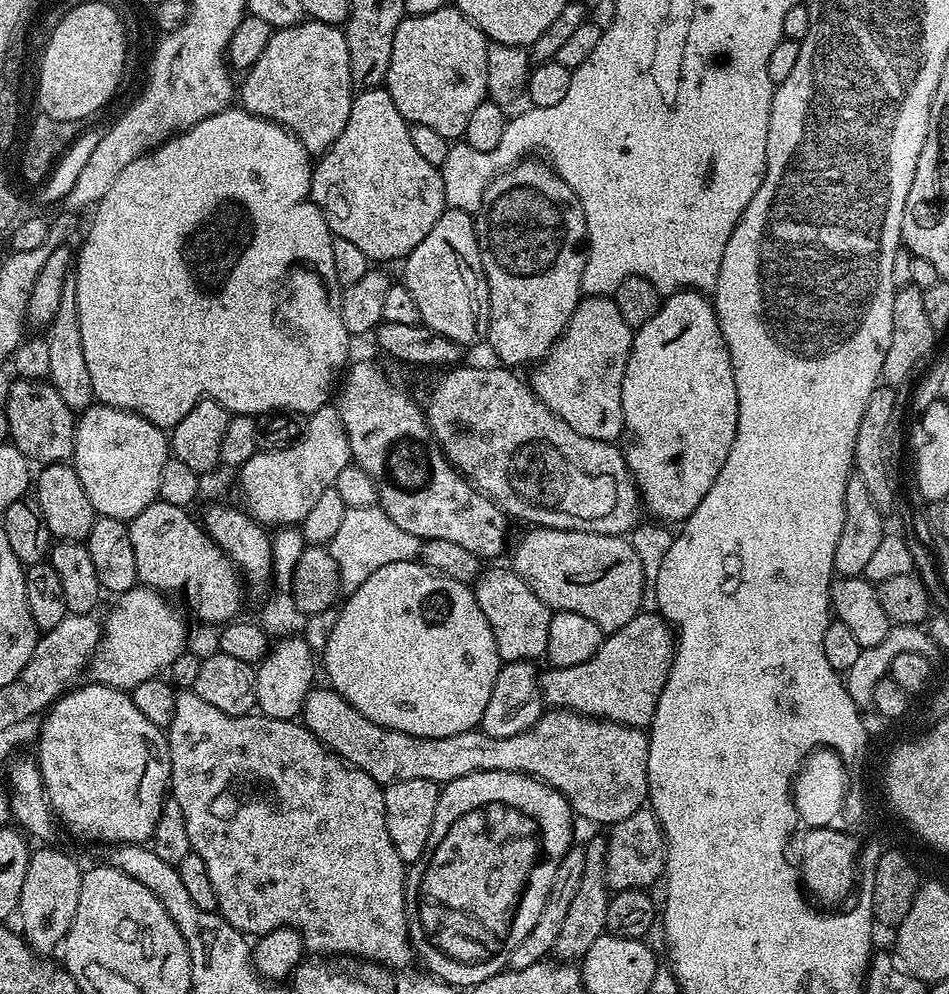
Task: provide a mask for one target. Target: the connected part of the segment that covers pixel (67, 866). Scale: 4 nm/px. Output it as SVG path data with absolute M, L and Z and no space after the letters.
M40 848L31 853L26 866L26 878L22 882L18 916L24 919L22 935L37 953L48 954L52 947L63 945L64 935L70 930L74 914L78 910L78 894L82 868L72 856L56 848Z

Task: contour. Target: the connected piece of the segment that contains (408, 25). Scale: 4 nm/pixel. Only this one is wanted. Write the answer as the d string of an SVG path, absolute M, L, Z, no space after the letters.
M455 6L434 10L434 14L405 15L398 30L394 30L394 50L390 50L390 70L386 87L390 98L394 98L394 106L398 106L409 125L431 126L449 142L459 141L463 137L470 113L488 95L486 54L489 43L488 37Z

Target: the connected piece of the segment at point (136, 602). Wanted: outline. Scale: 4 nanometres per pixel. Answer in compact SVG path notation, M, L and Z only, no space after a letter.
M137 586L123 593L120 600L108 612L108 617L102 620L102 639L96 653L90 660L91 679L93 681L109 684L111 688L131 690L138 686L138 682L157 679L171 664L178 654L186 650L184 639L188 632L184 629L184 620L167 604L165 597L154 588Z

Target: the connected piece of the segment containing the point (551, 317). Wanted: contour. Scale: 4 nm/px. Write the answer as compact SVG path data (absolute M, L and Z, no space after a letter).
M527 160L516 164L509 171L501 172L499 176L495 176L488 183L488 189L483 192L480 209L474 213L476 241L480 251L480 261L486 278L486 286L488 287L488 339L486 344L487 347L492 347L493 354L500 359L497 361L504 366L526 364L530 360L532 360L531 362L538 362L552 349L552 345L564 333L565 326L568 325L574 310L581 302L582 270L586 270L586 258L588 257L586 214L582 210L582 202L578 198L578 194L574 194L574 190L556 173L556 169L552 167L551 163L539 164L536 160Z

